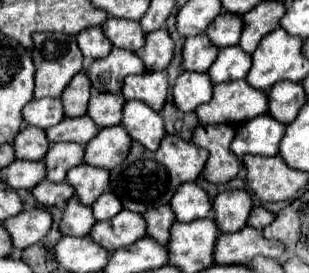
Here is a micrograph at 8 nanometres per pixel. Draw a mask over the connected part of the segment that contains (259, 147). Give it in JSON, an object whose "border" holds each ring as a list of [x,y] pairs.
{"border":[[[269,114],[257,116],[255,120],[249,120],[237,128],[235,138],[231,140],[231,152],[239,158],[245,154],[277,156],[283,128],[285,126],[273,120]]]}

